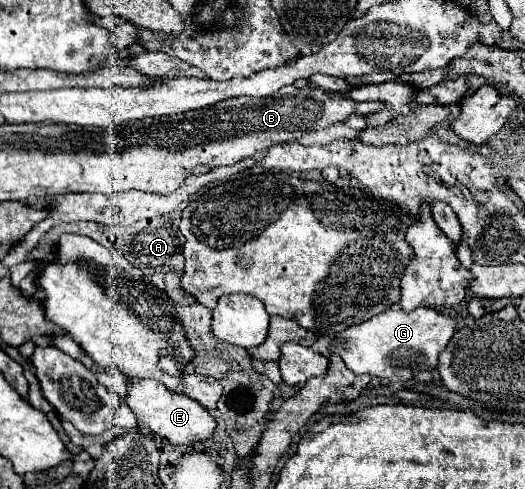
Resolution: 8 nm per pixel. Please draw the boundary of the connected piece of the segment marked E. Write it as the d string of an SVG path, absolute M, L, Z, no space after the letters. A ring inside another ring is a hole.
M125 377L125 385L127 385L125 403L129 405L133 415L139 419L139 423L145 423L155 435L169 439L173 445L193 445L213 435L217 427L217 419L207 409L203 409L203 405L197 405L191 397L185 397L183 393L173 393L165 385L153 379Z

